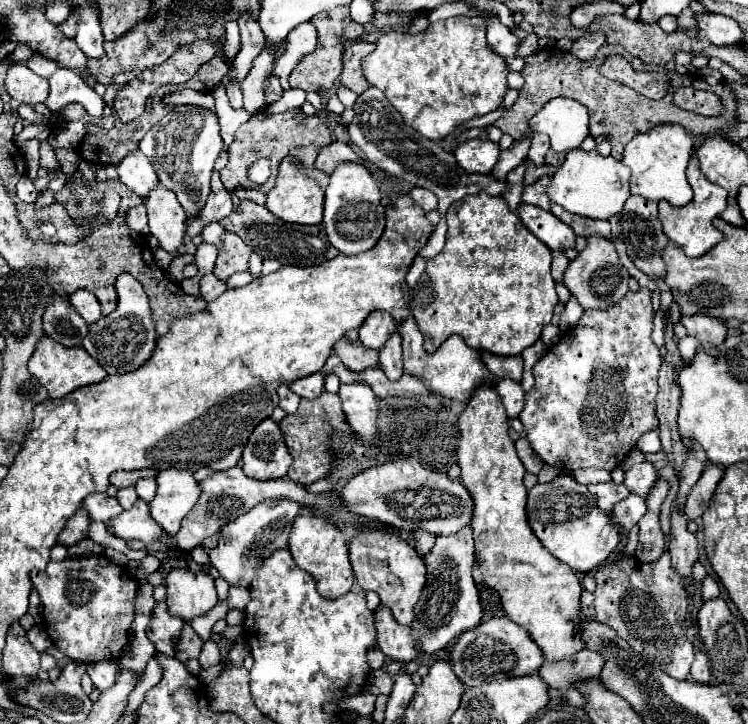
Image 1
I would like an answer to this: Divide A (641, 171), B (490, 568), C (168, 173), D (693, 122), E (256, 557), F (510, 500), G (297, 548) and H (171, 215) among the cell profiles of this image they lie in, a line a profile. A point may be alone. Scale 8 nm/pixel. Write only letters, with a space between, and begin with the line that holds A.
A
B F
C
D
E
G
H

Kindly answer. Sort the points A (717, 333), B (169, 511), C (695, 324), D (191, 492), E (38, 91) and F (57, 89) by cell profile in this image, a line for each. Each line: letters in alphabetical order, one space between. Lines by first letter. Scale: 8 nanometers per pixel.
A C
B D
E
F

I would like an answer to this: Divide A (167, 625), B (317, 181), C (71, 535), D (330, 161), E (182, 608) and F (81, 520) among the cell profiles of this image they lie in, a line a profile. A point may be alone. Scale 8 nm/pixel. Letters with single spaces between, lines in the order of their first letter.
A
B
C F
D
E

